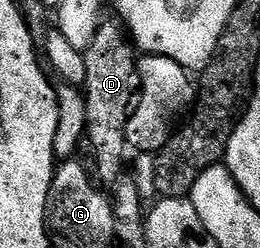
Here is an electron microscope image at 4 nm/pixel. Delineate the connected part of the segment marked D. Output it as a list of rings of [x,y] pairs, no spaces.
[[[106,19],[98,26],[95,38],[84,49],[87,78],[83,95],[87,106],[85,140],[93,147],[93,156],[97,159],[96,179],[102,185],[116,186],[123,179],[121,171],[125,168],[125,152],[129,148],[127,126],[137,108],[141,79],[137,73],[139,56],[135,45],[124,23],[120,19],[112,19]]]

